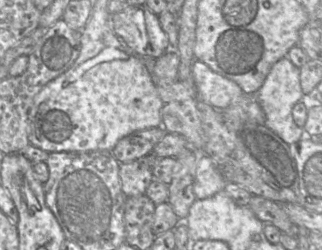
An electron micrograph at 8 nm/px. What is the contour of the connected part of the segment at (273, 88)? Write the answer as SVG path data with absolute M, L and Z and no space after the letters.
M288 57L276 62L263 85L255 93L255 97L265 113L265 125L289 145L306 136L304 129L297 126L293 120L292 109L301 101L303 92L300 85L300 68L295 66Z

